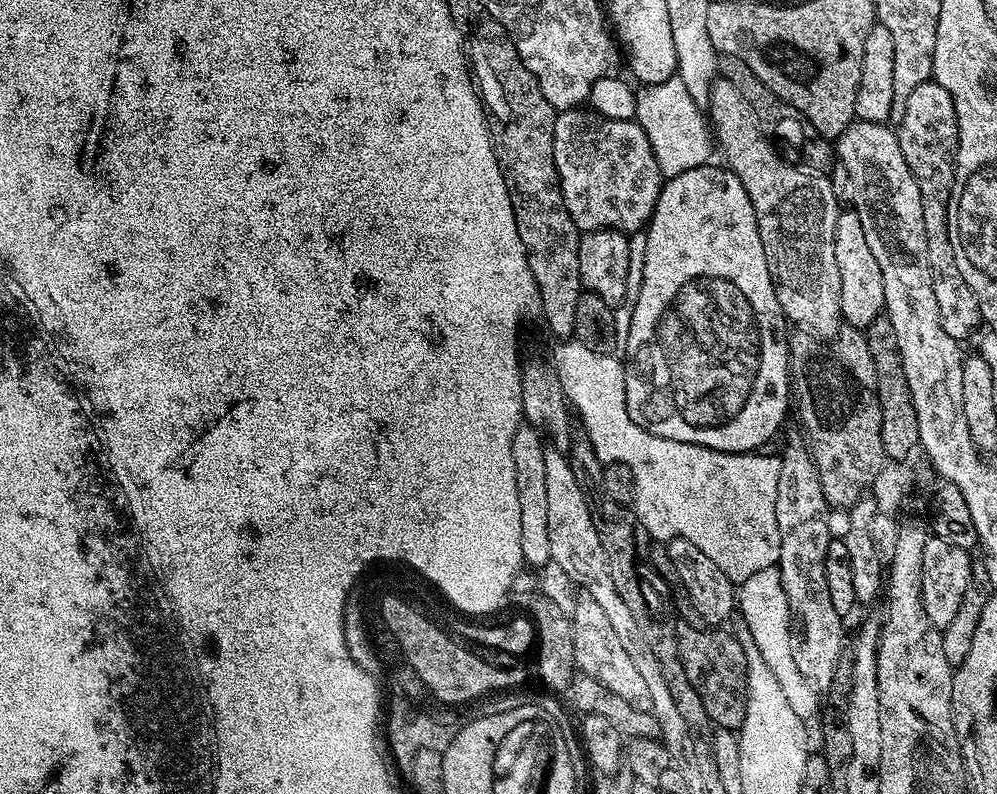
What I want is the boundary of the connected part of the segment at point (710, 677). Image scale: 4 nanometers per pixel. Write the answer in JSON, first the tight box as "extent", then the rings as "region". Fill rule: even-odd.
{"extent":[676,624,748,730],"region":[[[688,624],[684,628],[683,625],[676,633],[682,670],[686,670],[690,686],[698,690],[698,698],[702,698],[702,706],[706,706],[706,714],[713,725],[739,730],[746,718],[748,701],[748,667],[744,648],[732,632],[720,632],[724,630],[716,626],[699,627]]]}

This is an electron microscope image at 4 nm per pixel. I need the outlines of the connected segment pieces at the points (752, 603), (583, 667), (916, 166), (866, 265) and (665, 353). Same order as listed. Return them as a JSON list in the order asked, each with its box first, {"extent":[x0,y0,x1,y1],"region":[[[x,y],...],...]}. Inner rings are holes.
[{"extent":[738,567,822,721],"region":[[[779,567],[758,570],[758,574],[750,574],[750,578],[742,581],[738,586],[738,612],[744,615],[743,627],[748,628],[753,636],[754,646],[758,646],[766,666],[770,666],[774,678],[778,678],[778,686],[782,686],[786,703],[793,708],[794,714],[798,714],[800,720],[811,721],[811,716],[821,711],[822,700],[816,689],[805,682],[794,663],[790,602],[786,600]]]},{"extent":[570,591,652,711],"region":[[[581,591],[579,595],[576,605],[570,608],[576,668],[581,673],[593,676],[614,694],[624,698],[631,707],[636,707],[640,711],[652,711],[649,687],[646,686],[645,679],[638,674],[637,667],[626,656],[621,640],[610,626],[605,611],[598,606],[597,599],[592,598],[588,592]]]},{"extent":[898,79,981,342],"region":[[[930,79],[922,86],[914,89],[914,94],[906,98],[906,114],[902,114],[902,122],[898,126],[898,135],[902,154],[906,158],[906,166],[910,166],[910,174],[918,182],[918,190],[922,194],[922,218],[926,226],[926,250],[932,267],[934,278],[934,298],[938,298],[938,314],[942,318],[942,330],[950,334],[957,342],[964,342],[964,339],[975,330],[981,327],[980,307],[958,266],[954,262],[954,250],[950,246],[950,234],[948,233],[948,202],[952,199],[952,183],[956,177],[956,151],[958,150],[958,122],[956,121],[956,107],[950,98],[950,94],[941,84]]]},{"extent":[834,210,884,330],"region":[[[855,210],[841,211],[840,217],[838,218],[838,226],[834,232],[834,254],[838,261],[838,274],[842,274],[842,306],[840,307],[840,315],[843,323],[849,328],[866,330],[884,312],[884,291],[882,290],[882,270],[878,270],[878,261],[874,259],[874,254],[870,250],[870,245],[868,245],[866,242],[866,230],[862,230],[862,218]]]},{"extent":[622,167,790,452],"region":[[[712,167],[695,168],[667,177],[663,181],[652,218],[646,225],[646,266],[642,266],[642,286],[638,290],[638,298],[631,301],[630,334],[626,338],[625,344],[628,345],[622,355],[626,410],[632,421],[652,436],[690,442],[719,452],[756,452],[763,449],[760,447],[783,426],[784,415],[790,412],[790,347],[784,341],[784,332],[780,329],[786,324],[786,317],[780,311],[772,275],[766,266],[766,254],[762,250],[762,238],[758,234],[758,222],[750,194],[746,194],[746,186],[742,186],[742,182],[727,167]]]}]

